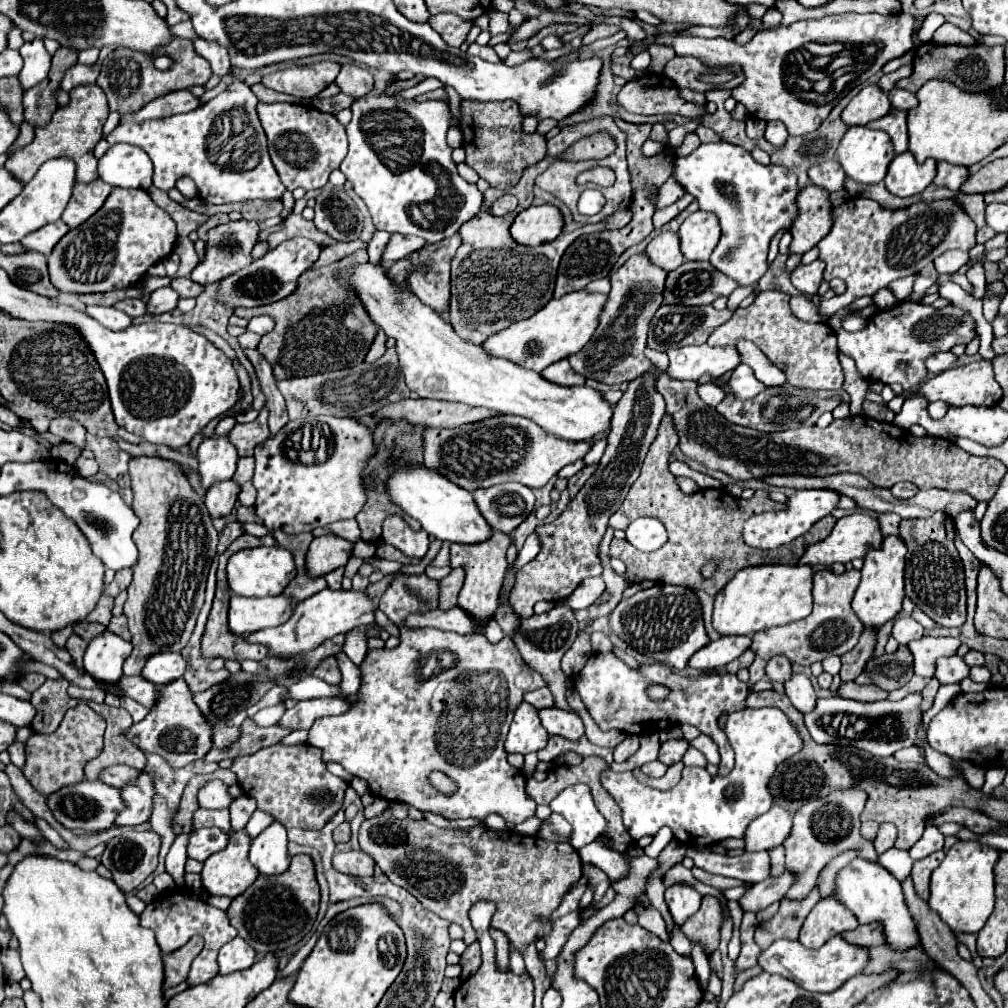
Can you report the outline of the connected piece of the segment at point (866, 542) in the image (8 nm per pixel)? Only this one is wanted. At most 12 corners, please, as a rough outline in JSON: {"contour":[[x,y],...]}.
{"contour":[[850,514],[800,564],[846,564],[880,548],[878,520]]}

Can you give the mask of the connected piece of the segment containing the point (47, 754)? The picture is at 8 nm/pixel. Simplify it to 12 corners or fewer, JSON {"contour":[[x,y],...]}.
{"contour":[[70,708],[52,734],[26,740],[22,774],[48,796],[84,780],[106,722]]}

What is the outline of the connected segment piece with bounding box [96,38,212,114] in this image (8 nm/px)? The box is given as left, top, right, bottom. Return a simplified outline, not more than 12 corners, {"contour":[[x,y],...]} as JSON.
{"contour":[[184,38],[174,68],[116,48],[96,84],[118,114],[140,110],[168,92],[204,86],[208,60]]}

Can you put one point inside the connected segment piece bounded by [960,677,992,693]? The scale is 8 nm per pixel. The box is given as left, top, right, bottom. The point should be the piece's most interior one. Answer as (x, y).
(967, 685)

